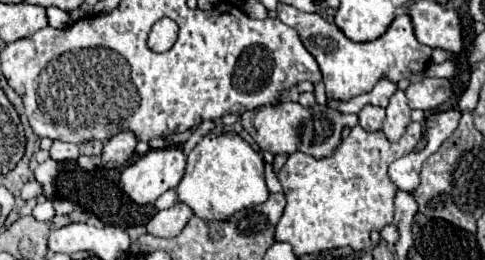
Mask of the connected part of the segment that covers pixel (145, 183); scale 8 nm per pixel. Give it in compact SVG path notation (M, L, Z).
M180 148L148 150L134 164L124 168L120 184L136 204L152 204L166 190L180 184L184 168L186 156Z

